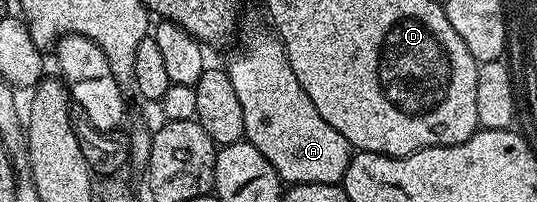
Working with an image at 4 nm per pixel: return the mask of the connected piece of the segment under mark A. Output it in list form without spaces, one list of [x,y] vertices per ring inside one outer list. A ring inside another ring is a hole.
[[[268,30],[242,31],[240,47],[226,63],[228,79],[234,84],[234,96],[242,106],[244,138],[266,156],[281,183],[331,186],[343,183],[353,147],[348,145],[342,132],[334,132],[334,128],[318,116],[318,110],[310,104],[310,96],[302,92],[302,84],[298,84],[290,68],[279,37]]]

